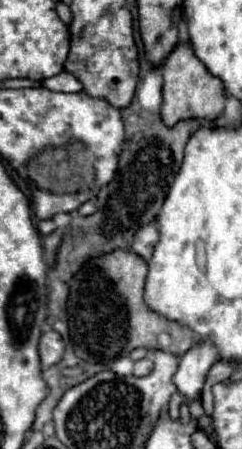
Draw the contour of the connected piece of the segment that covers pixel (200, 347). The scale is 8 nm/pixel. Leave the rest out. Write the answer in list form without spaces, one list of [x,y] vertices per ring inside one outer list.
[[[211,341],[197,343],[179,359],[179,367],[173,375],[173,383],[177,391],[183,395],[187,405],[201,401],[205,375],[215,361],[217,361],[217,355],[215,355],[215,347]]]

